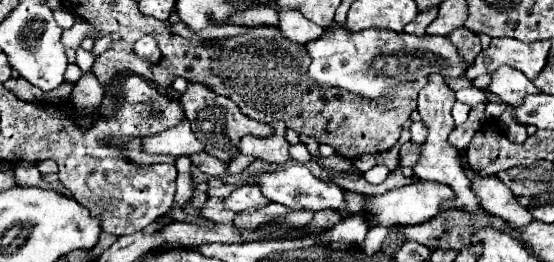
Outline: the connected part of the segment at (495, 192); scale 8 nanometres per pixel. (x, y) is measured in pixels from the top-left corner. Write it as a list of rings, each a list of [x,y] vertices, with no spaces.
[[[468,170],[468,176],[472,178],[472,188],[480,198],[482,208],[510,224],[510,230],[522,232],[522,228],[532,222],[532,214],[518,204],[514,194],[498,178],[478,176],[472,170]]]

